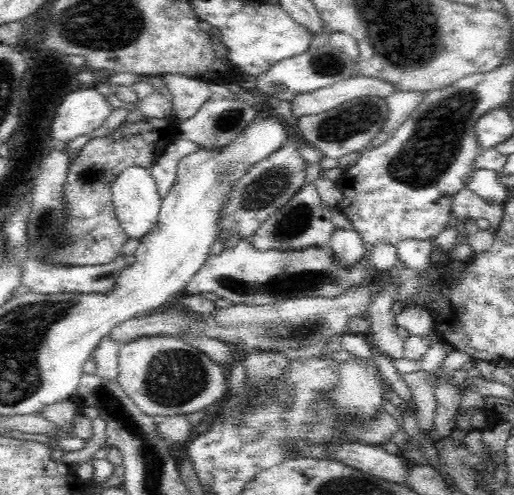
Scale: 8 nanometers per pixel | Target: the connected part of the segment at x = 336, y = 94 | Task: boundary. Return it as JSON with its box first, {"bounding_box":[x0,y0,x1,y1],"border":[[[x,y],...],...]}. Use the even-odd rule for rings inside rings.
{"bounding_box":[290,75,398,117],"border":[[[355,75],[308,93],[298,93],[290,104],[294,117],[320,115],[358,97],[388,98],[398,92],[396,86],[376,77]]]}

